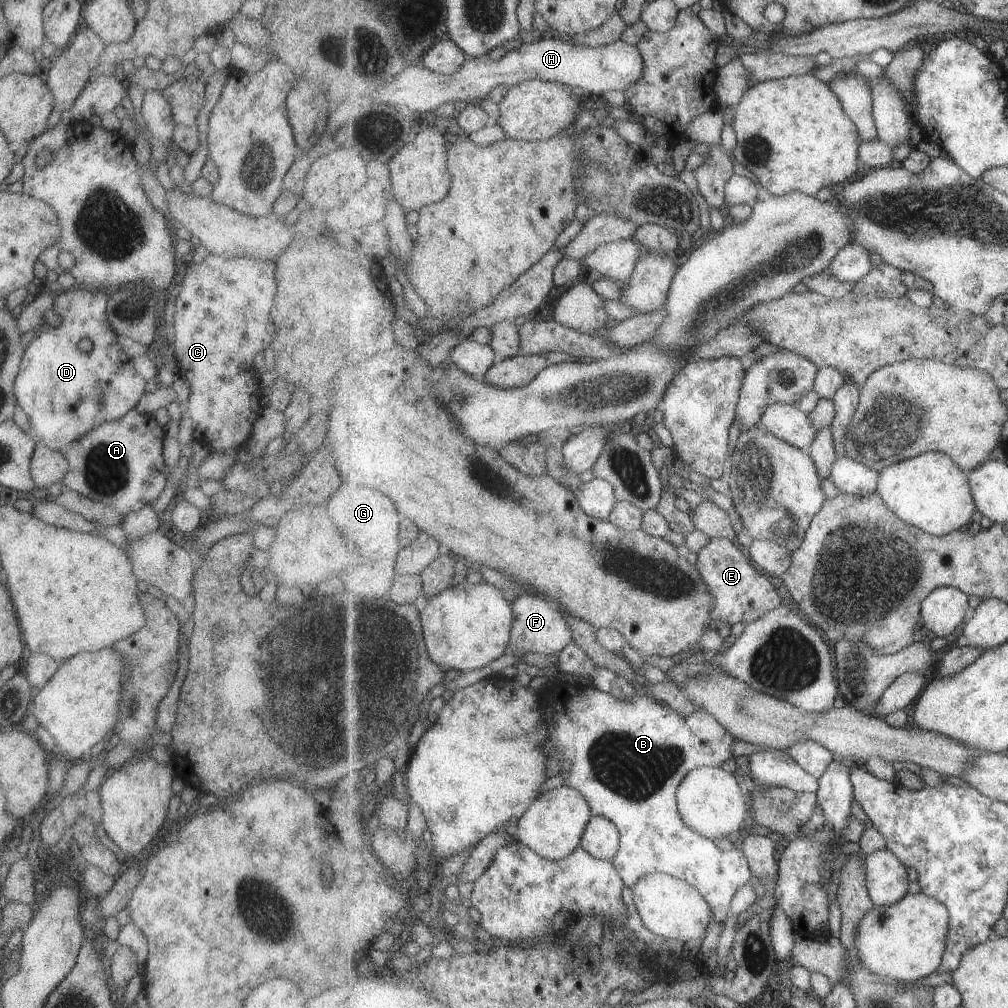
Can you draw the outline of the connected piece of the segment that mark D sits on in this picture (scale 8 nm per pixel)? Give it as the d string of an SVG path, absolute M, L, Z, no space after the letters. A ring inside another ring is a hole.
M83 286L52 294L51 310L60 318L59 324L43 322L22 352L13 381L13 396L16 398L16 404L29 419L29 430L26 433L36 444L43 443L51 450L62 452L75 438L79 438L93 427L98 427L105 421L121 418L129 409L133 409L139 398L144 395L145 381L135 373L131 359L121 351L117 343L118 334L107 320L108 294L106 290ZM85 337L92 344L89 352L83 352L77 346L77 342Z

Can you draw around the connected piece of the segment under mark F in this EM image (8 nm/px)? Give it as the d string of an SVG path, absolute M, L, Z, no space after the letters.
M526 592L513 602L512 607L514 608L514 623L509 645L510 652L521 654L541 652L556 657L573 642L574 632L569 616L565 616L561 610L543 597Z

